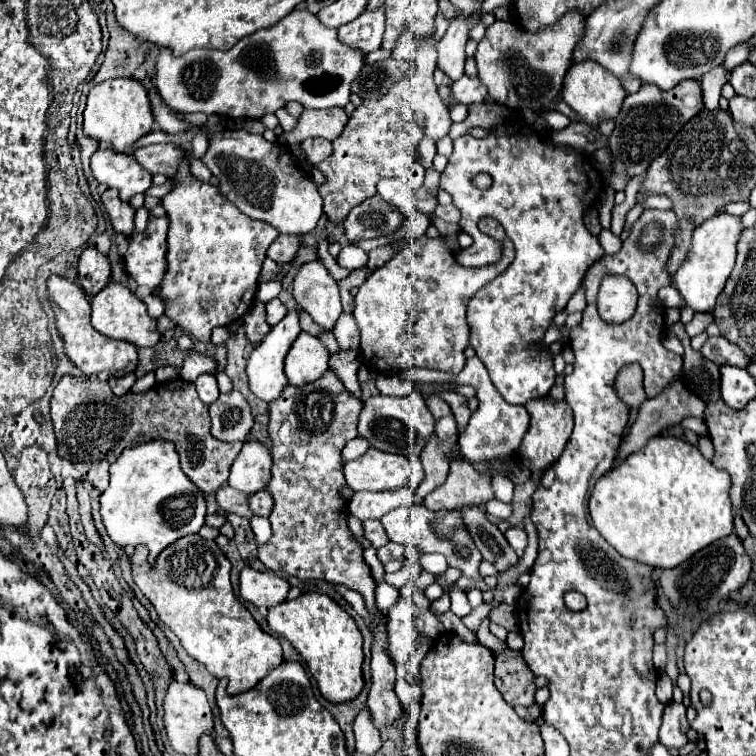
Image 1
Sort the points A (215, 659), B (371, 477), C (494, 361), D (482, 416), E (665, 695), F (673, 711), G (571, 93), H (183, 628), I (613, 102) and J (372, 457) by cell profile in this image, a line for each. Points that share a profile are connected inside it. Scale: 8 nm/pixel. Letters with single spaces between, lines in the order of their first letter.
A H
B J
C
D
E
F
G I

